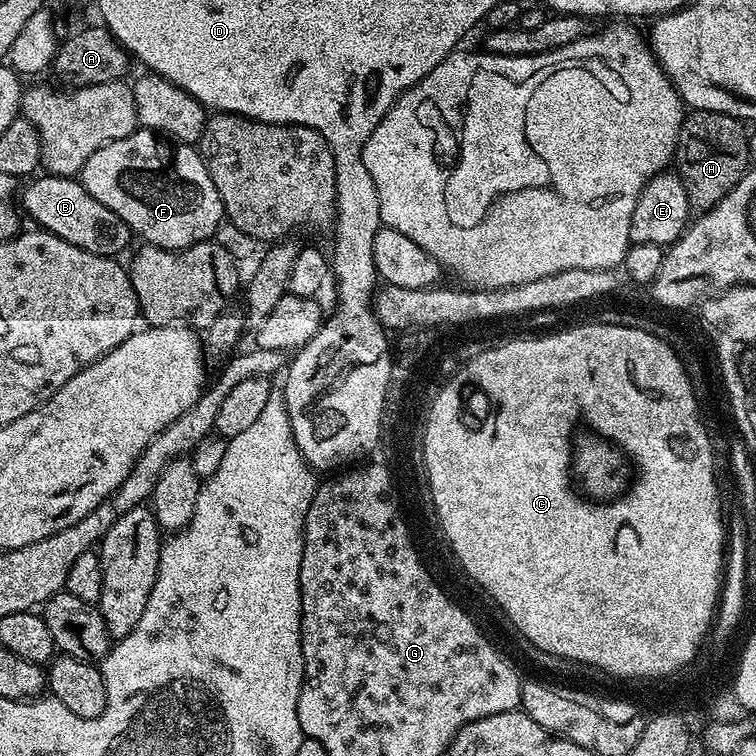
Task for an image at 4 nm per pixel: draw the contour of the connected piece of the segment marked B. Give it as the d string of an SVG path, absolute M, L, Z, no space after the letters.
M43 175L29 179L29 184L25 188L23 185L22 188L22 212L27 219L29 216L36 223L33 225L90 254L116 258L121 255L119 252L129 251L128 243L134 240L133 232L126 226L126 222L122 222L122 218L118 218L118 214L114 214L114 210L102 206L102 202L98 202L94 194L86 191L79 179L71 176Z

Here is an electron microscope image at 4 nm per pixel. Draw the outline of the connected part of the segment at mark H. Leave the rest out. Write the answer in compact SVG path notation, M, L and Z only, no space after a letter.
M692 110L685 115L682 126L678 130L678 138L676 139L674 168L680 177L680 181L686 186L689 209L695 210L700 214L708 211L722 197L730 194L732 187L744 177L745 172L749 171L749 133L747 131L744 132L744 128L745 125L730 114L718 114L710 110Z

